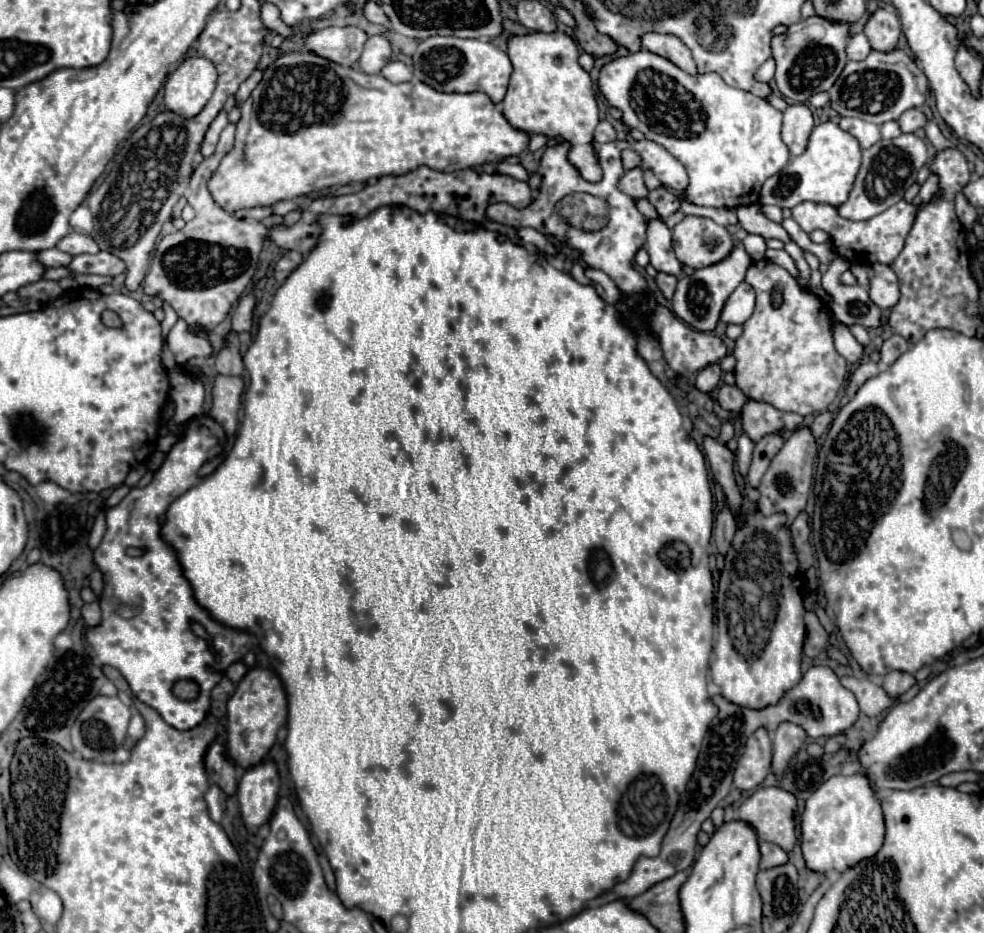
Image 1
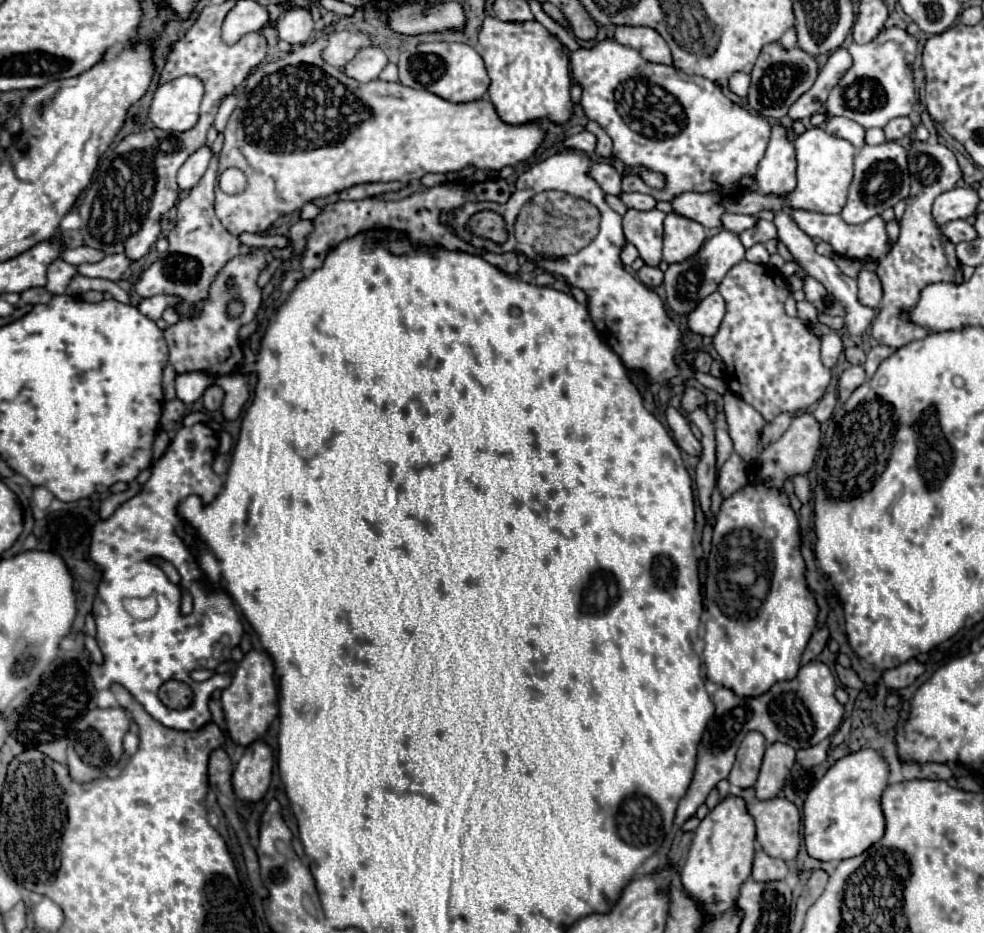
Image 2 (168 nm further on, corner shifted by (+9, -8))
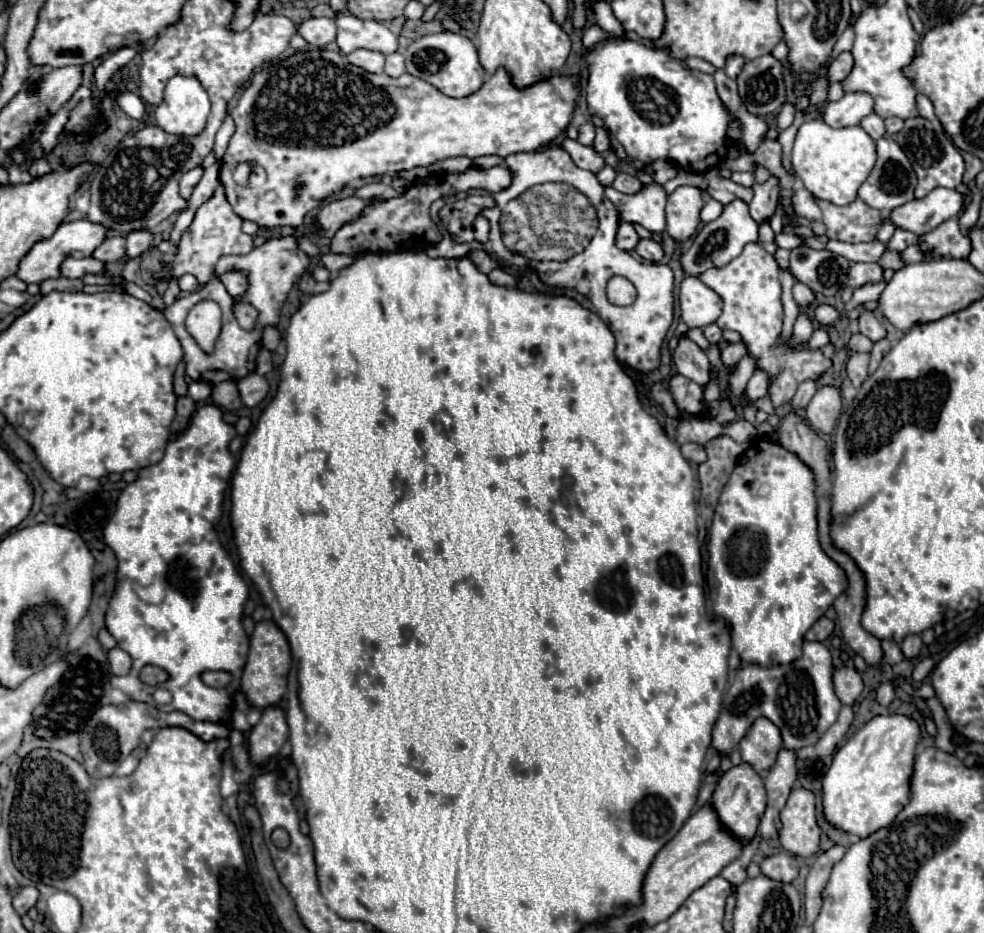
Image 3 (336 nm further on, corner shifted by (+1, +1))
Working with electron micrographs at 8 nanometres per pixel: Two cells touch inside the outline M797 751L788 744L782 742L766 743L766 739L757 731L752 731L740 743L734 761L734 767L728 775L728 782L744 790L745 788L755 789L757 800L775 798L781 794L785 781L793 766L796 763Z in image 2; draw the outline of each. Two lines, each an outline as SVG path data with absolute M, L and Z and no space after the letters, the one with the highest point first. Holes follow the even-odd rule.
M752 731L740 743L734 767L728 775L728 782L744 790L757 782L759 770L766 751L766 739L757 731Z
M782 742L767 743L757 782L753 786L757 800L781 794L785 781L796 763L797 751Z

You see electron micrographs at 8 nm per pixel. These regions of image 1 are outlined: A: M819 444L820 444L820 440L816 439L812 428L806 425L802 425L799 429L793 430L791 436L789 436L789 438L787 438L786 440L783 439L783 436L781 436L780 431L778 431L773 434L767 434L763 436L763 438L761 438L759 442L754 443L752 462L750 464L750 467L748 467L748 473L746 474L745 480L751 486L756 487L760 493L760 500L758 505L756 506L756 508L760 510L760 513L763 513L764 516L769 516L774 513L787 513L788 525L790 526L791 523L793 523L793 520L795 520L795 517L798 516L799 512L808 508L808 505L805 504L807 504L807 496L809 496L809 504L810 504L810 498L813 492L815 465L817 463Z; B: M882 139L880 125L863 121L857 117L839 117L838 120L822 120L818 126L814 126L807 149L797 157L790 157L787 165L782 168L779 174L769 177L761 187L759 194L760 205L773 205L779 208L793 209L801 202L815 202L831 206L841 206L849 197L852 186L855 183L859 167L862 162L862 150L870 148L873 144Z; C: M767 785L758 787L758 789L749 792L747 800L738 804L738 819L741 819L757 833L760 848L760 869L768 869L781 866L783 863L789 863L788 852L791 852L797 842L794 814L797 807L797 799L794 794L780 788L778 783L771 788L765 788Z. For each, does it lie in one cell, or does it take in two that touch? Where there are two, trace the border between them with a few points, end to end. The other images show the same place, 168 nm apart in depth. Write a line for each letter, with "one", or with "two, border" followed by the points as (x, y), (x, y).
A: two, border (785, 440), (764, 470), (758, 487)
B: two, border (837, 120), (837, 124), (849, 132), (862, 149)
C: two, border (758, 839), (765, 839), (776, 843), (787, 852)

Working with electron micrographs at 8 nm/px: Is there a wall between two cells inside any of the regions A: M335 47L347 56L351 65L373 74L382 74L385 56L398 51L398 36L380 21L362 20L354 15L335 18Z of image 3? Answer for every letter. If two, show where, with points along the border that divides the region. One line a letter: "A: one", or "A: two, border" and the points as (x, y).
A: two, border (347, 56), (358, 48), (368, 48), (380, 52), (384, 56)

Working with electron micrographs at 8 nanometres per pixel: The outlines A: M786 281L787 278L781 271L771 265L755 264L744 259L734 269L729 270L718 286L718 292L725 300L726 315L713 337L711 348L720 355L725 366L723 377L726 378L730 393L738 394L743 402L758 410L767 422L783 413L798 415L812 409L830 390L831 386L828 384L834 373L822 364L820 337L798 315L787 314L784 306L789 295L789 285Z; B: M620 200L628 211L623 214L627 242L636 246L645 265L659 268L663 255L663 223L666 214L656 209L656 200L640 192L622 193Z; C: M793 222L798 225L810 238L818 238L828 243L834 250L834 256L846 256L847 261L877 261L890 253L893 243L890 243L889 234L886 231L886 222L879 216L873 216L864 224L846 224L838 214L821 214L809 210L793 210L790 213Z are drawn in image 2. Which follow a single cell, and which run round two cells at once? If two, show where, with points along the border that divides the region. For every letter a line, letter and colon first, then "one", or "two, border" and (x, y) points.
A: one
B: two, border (628, 209), (639, 209), (641, 211), (655, 209)
C: one

